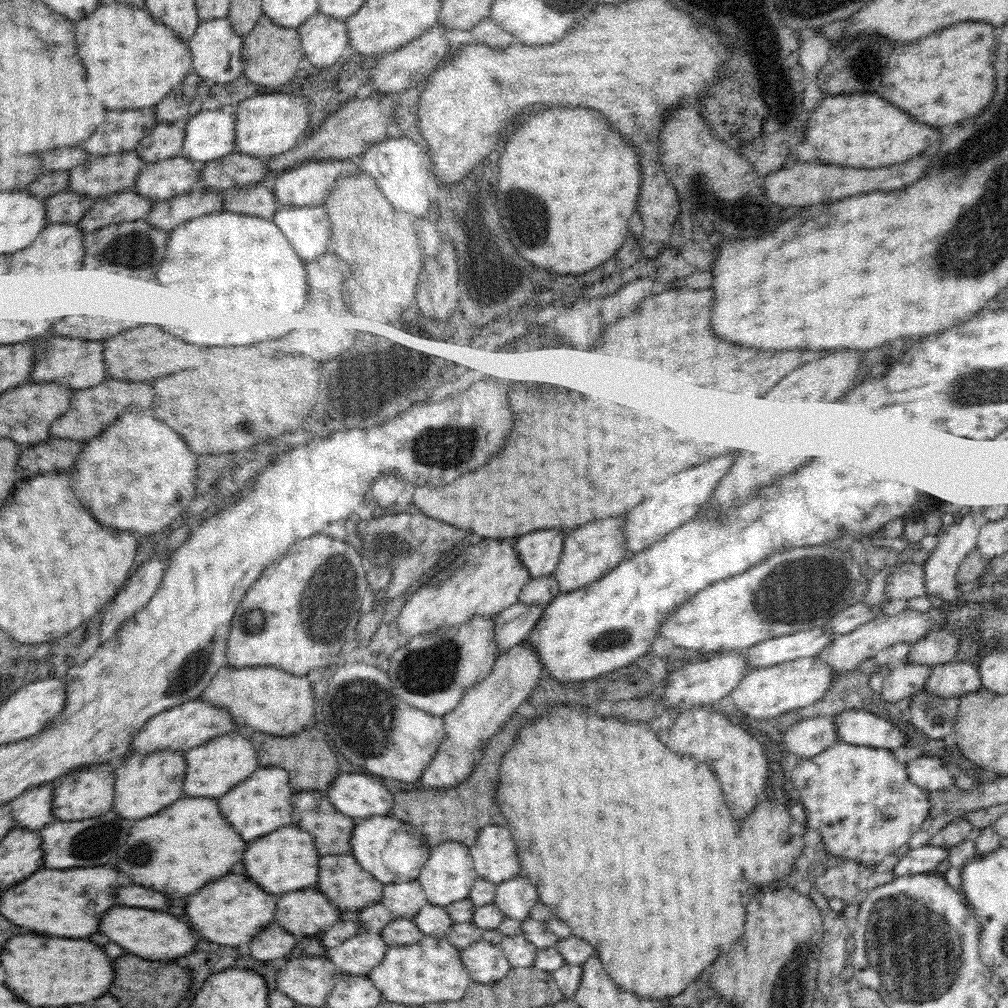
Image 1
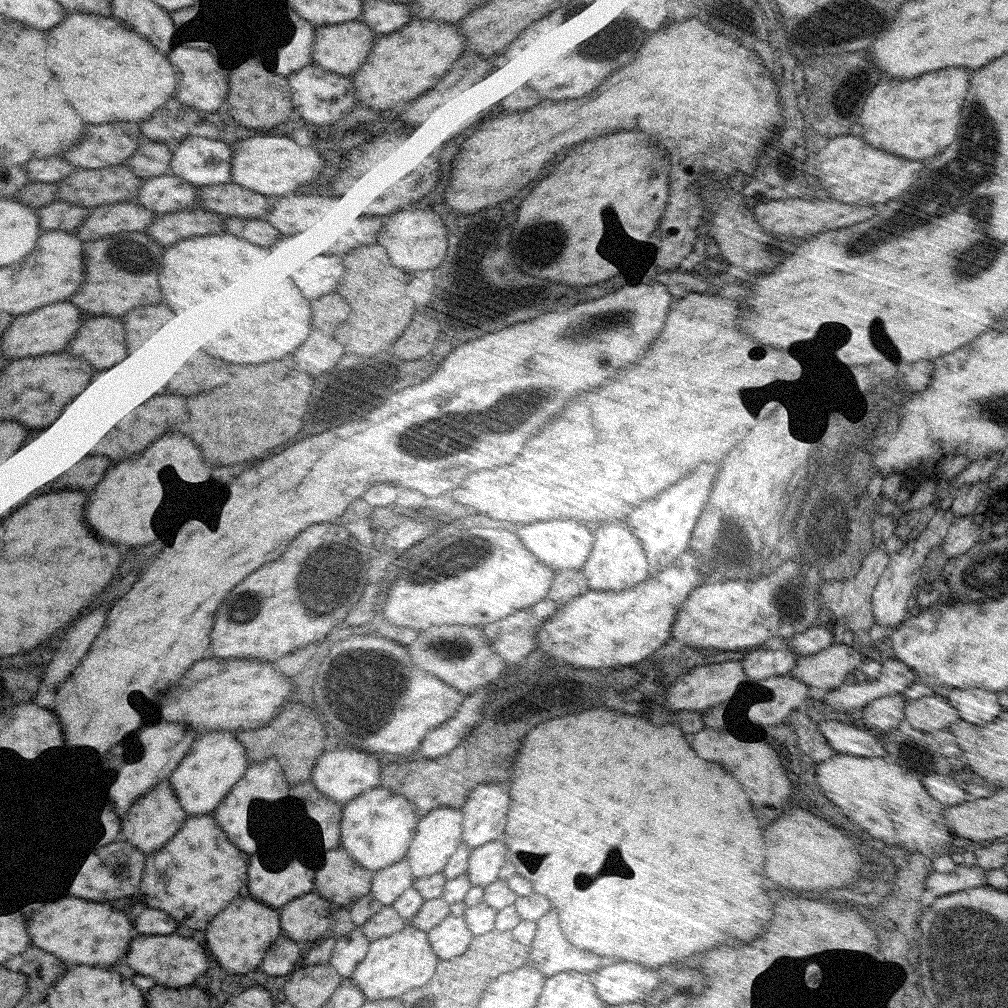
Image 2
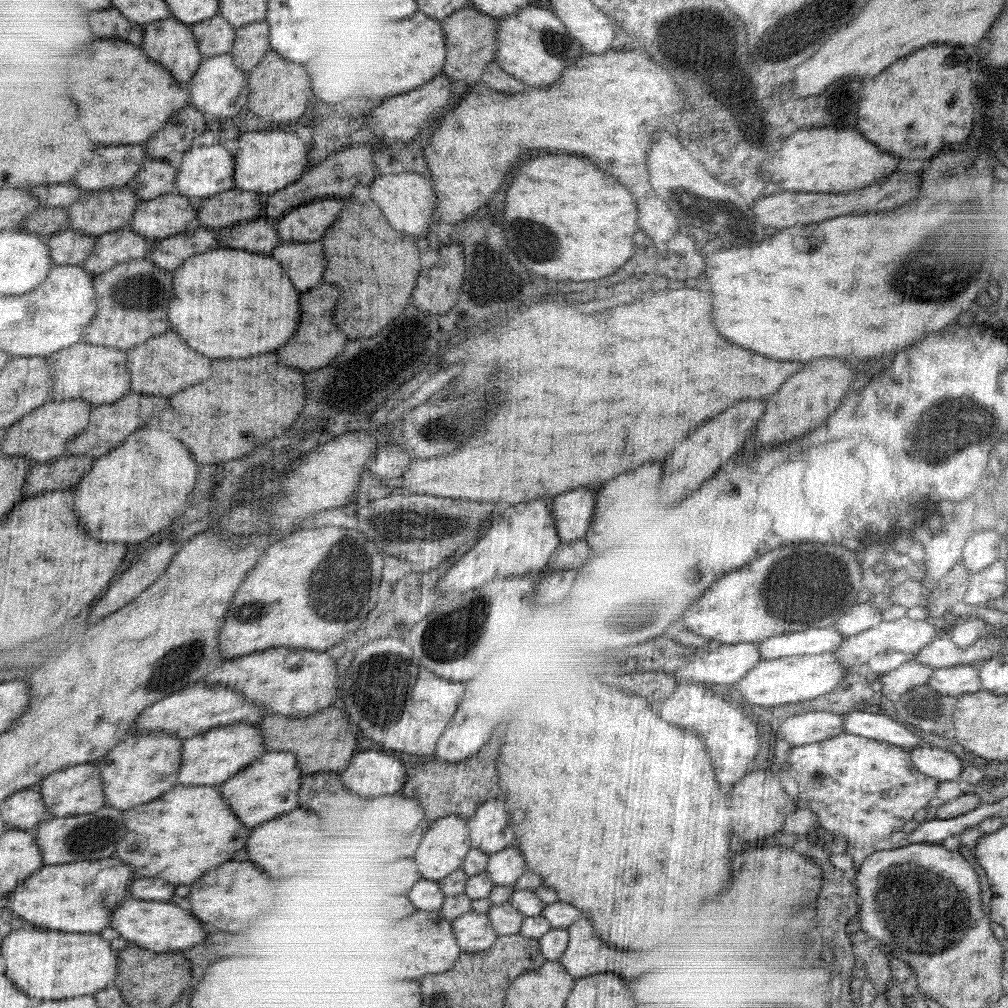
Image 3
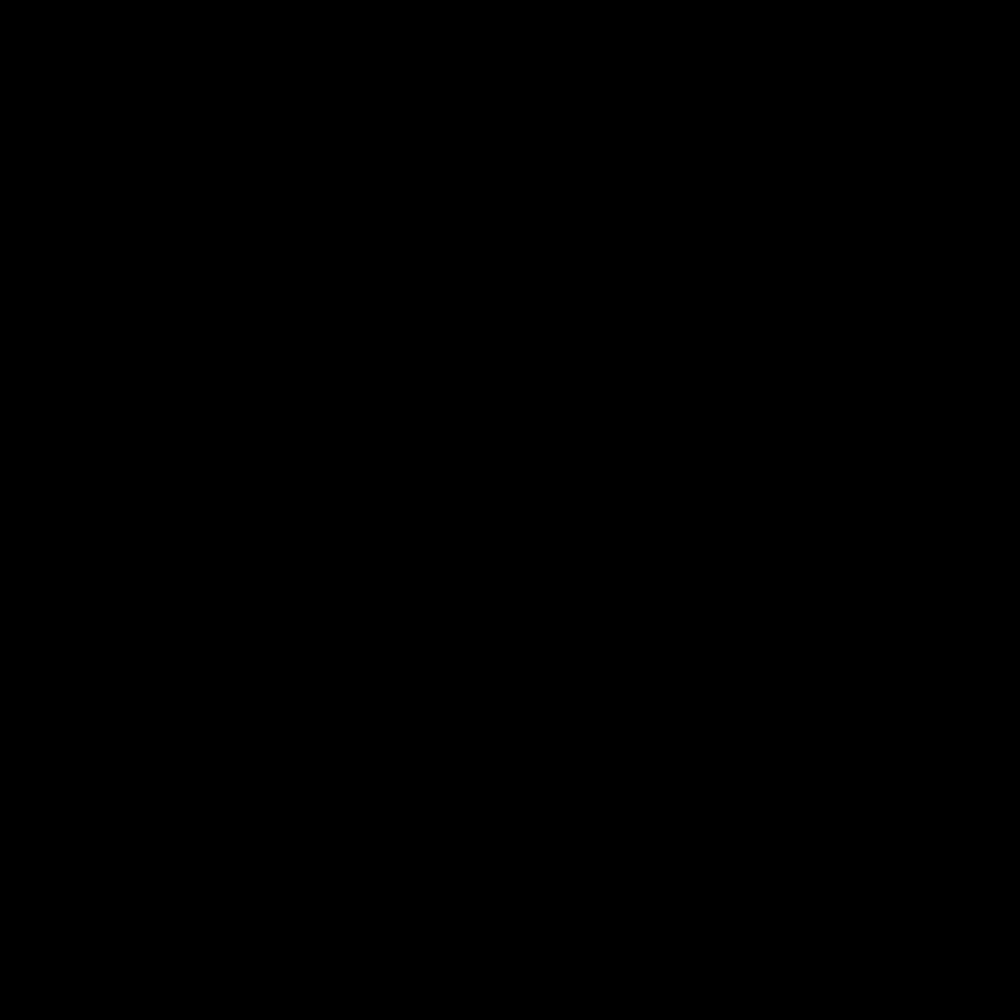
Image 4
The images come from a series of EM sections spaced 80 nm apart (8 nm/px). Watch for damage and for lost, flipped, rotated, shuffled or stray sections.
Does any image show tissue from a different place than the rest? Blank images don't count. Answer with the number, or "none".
none

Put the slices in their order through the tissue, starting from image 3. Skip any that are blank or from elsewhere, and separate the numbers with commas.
3, 1, 2

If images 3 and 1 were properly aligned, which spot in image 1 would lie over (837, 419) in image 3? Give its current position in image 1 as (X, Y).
(850, 393)

